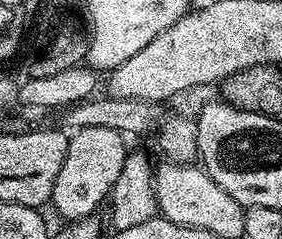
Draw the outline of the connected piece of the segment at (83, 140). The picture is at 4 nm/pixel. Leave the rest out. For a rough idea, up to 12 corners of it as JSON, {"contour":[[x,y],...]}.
{"contour":[[111,127],[70,136],[51,206],[92,217],[123,171],[126,138]]}

